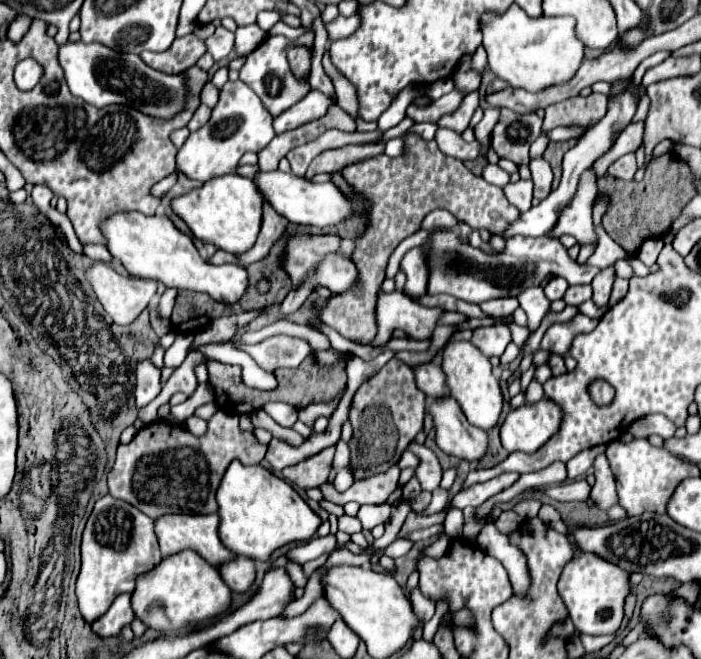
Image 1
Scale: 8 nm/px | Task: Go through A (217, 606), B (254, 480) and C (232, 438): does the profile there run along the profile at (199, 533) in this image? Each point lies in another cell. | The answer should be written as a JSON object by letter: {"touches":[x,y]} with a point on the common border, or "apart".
{"A":{"touches":[195,552]},"B":{"touches":[219,539]},"C":{"touches":[185,513]}}

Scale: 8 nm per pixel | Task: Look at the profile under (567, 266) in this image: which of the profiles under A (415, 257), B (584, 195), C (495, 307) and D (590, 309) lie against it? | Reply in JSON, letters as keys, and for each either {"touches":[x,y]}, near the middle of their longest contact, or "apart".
{"A":{"touches":[428,267]},"B":{"touches":[552,236]},"C":{"touches":[497,297]},"D":"apart"}

